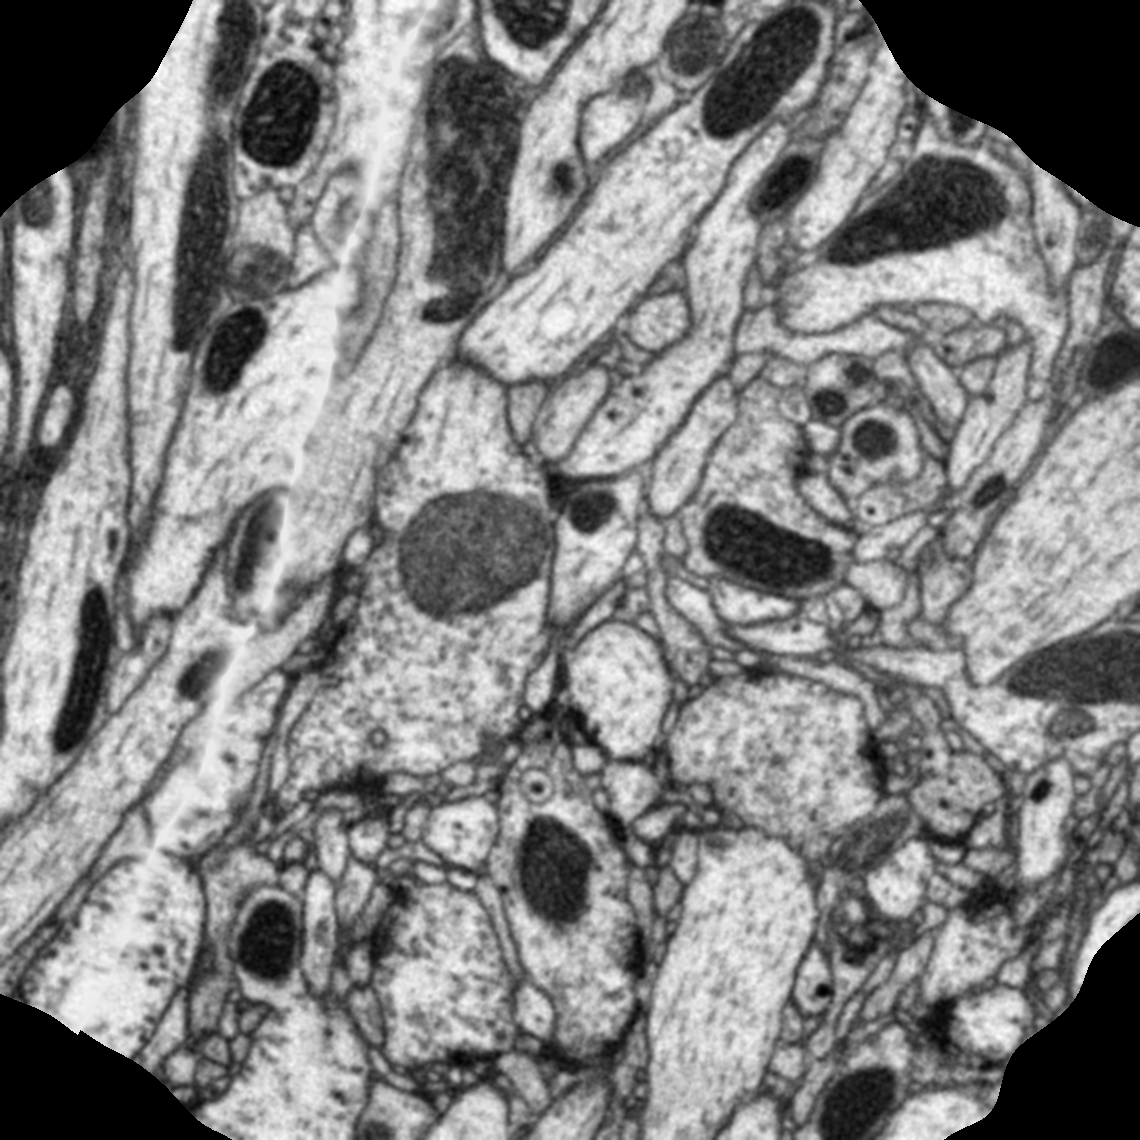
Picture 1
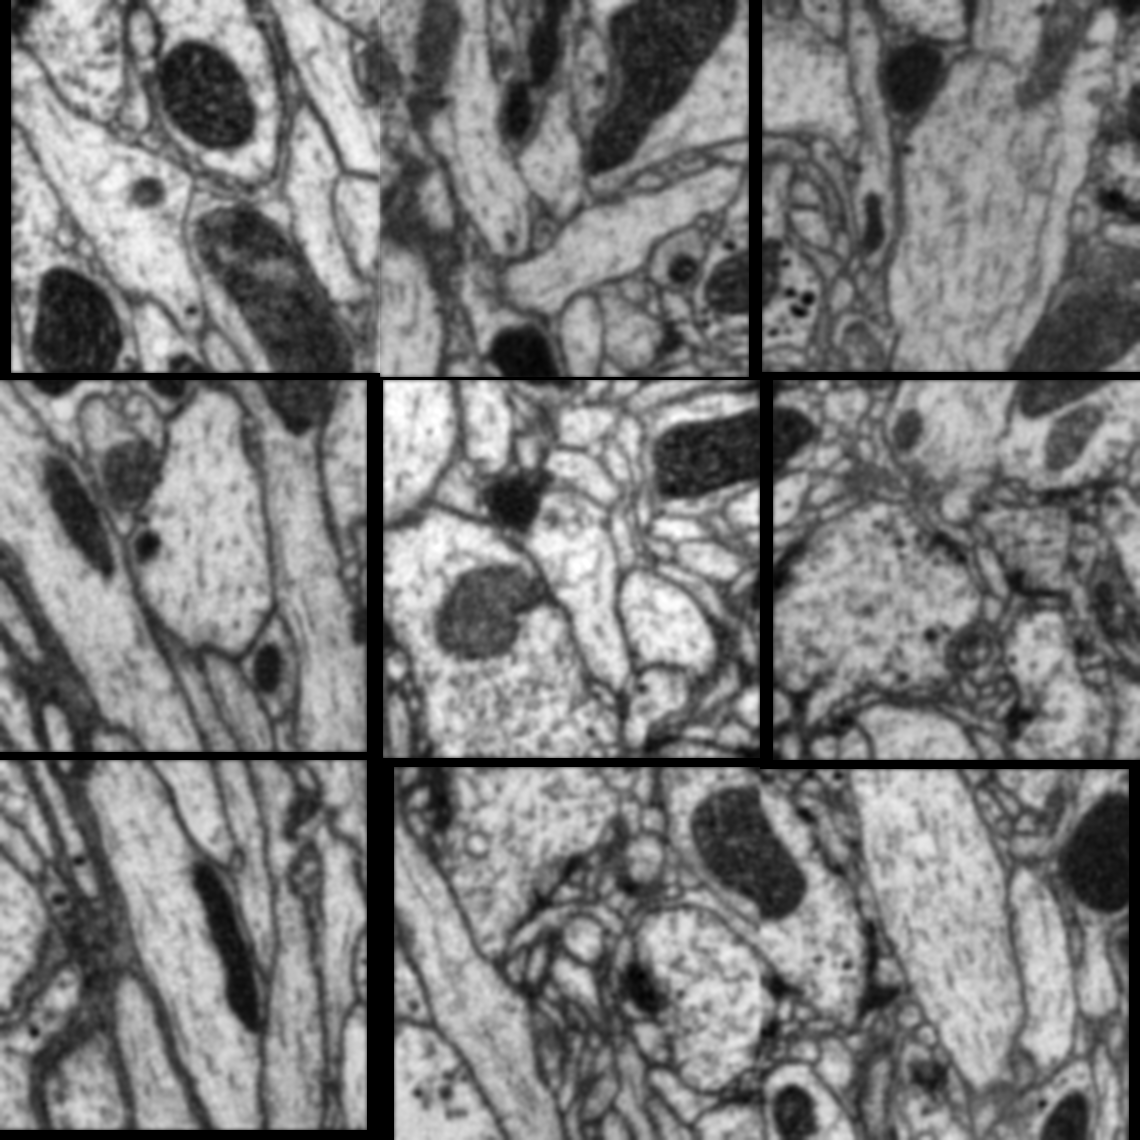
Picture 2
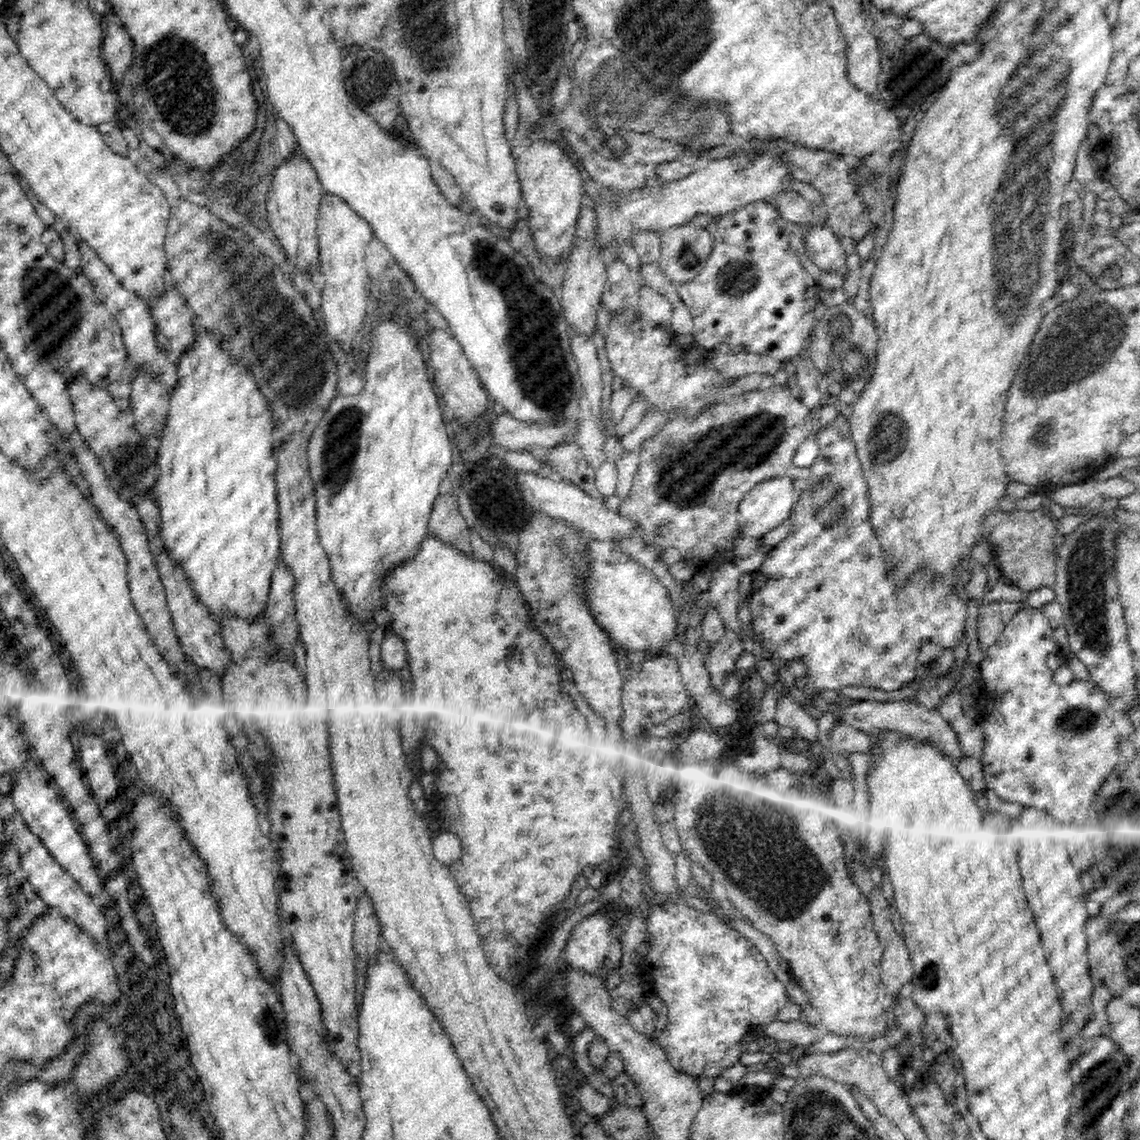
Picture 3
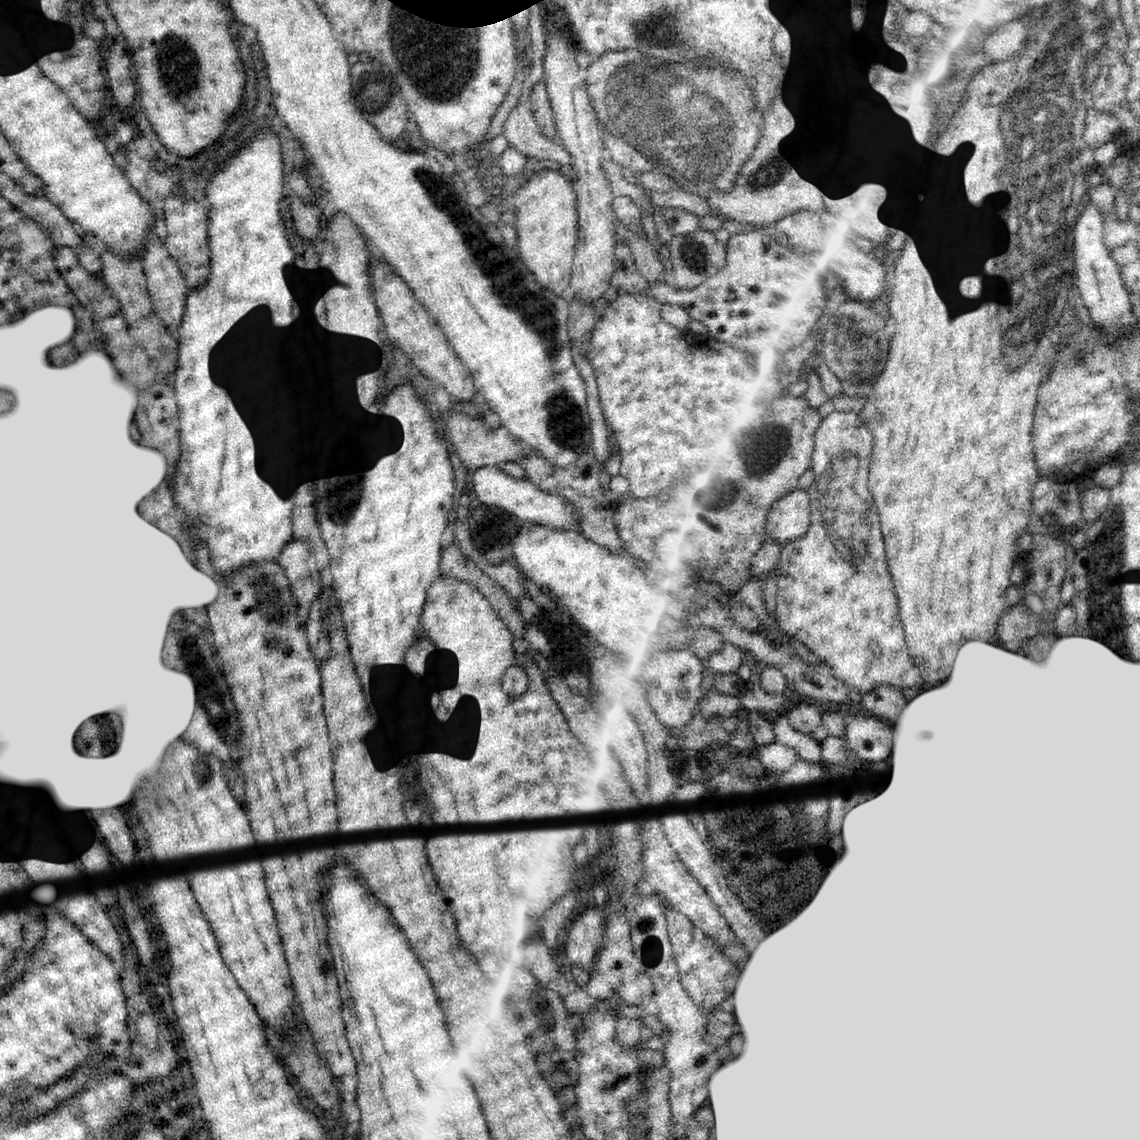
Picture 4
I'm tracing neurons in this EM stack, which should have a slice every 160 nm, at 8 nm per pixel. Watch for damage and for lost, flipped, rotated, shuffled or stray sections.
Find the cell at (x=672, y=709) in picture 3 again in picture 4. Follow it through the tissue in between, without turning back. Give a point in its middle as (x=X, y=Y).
(x=674, y=681)

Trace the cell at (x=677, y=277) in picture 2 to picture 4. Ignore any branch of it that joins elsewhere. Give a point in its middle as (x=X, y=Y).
(x=698, y=256)

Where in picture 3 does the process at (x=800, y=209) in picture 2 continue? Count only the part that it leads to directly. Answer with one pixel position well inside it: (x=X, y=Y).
(x=821, y=245)

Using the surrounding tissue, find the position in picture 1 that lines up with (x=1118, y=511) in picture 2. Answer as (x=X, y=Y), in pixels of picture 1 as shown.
(x=1045, y=821)

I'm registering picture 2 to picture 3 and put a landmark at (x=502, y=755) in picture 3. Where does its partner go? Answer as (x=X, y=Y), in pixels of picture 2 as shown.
(x=496, y=751)

